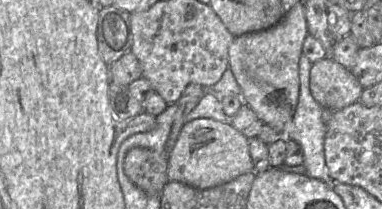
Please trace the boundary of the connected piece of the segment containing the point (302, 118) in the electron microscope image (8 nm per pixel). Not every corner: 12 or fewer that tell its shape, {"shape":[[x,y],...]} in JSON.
{"shape":[[299,60],[299,97],[287,139],[303,151],[310,178],[331,183],[326,110],[310,91],[312,62]]}

